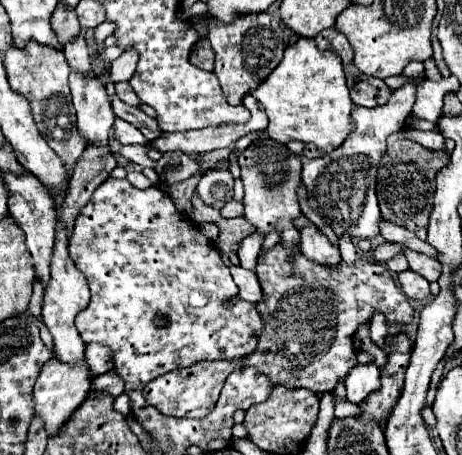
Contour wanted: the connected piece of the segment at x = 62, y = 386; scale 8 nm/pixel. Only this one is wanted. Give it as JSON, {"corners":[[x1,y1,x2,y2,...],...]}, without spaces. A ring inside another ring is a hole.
{"corners":[[52,356,42,366,36,386,34,386,34,404,36,404,34,410,36,410,36,416,40,416,46,422,50,436,60,432,60,426,64,426,64,420,68,420,68,416,86,400,90,388,92,388,92,374,90,374,86,362,70,366]]}

